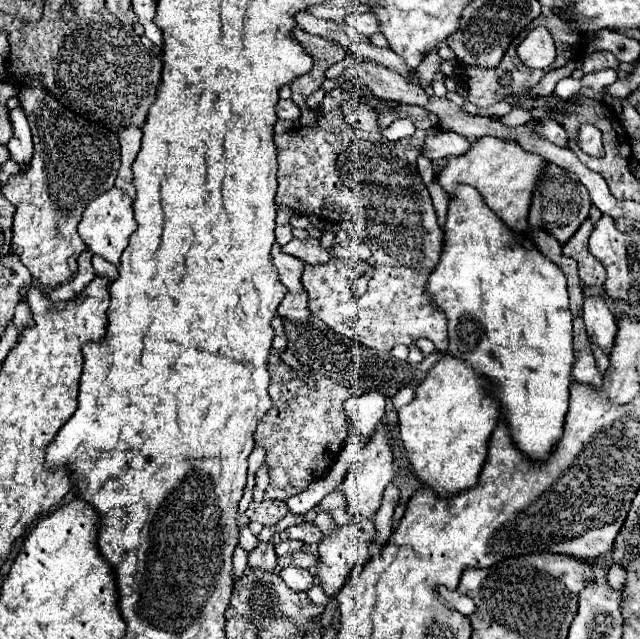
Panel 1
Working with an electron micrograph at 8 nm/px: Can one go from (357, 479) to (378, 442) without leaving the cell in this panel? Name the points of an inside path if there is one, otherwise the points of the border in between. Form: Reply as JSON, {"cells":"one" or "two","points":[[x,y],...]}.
{"cells":"one","points":[[371,462]]}

